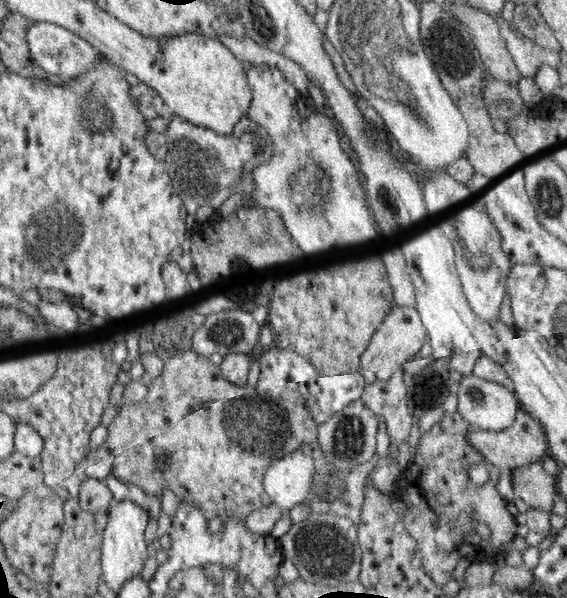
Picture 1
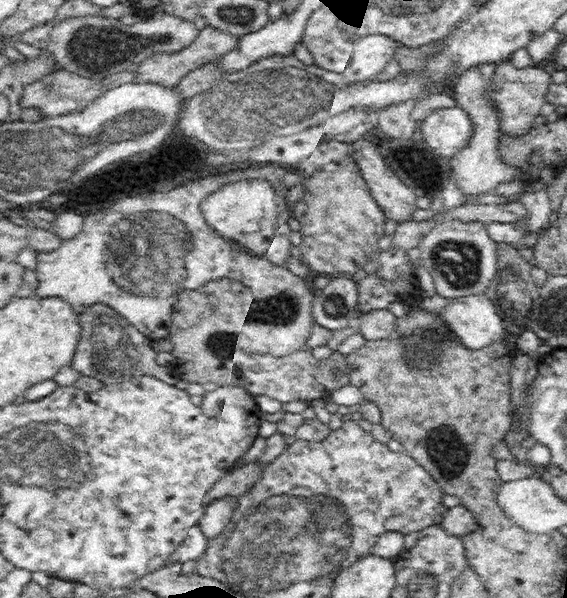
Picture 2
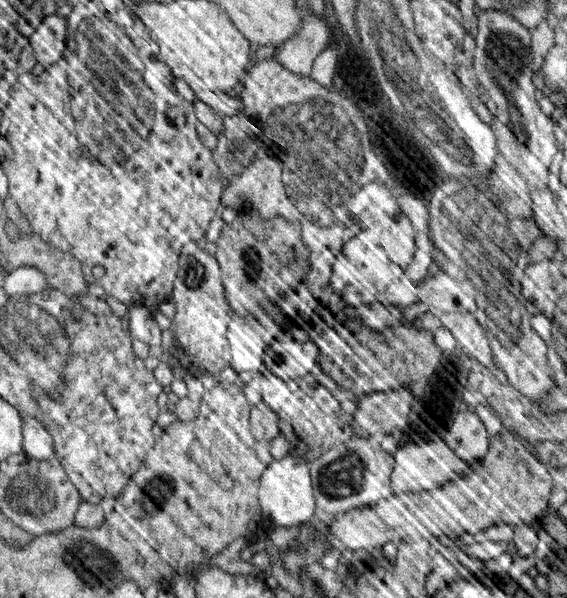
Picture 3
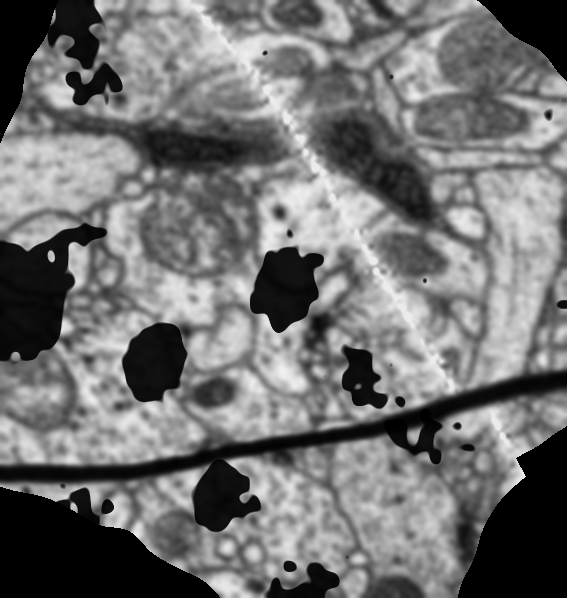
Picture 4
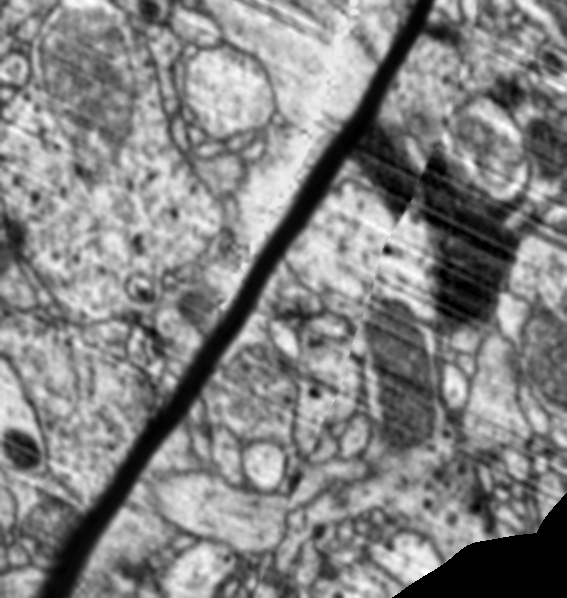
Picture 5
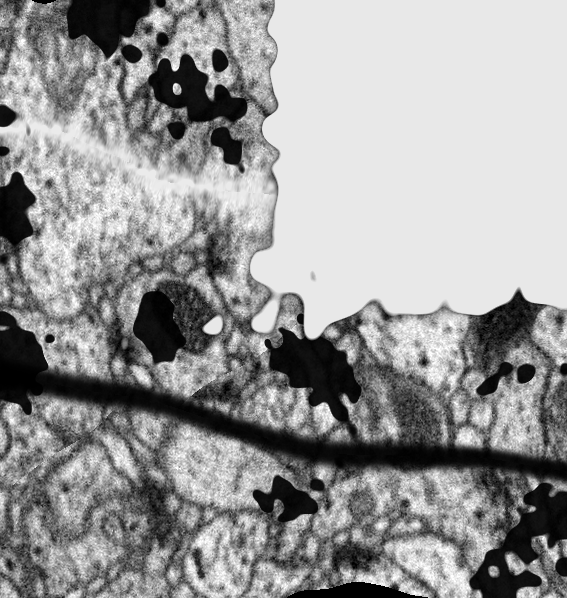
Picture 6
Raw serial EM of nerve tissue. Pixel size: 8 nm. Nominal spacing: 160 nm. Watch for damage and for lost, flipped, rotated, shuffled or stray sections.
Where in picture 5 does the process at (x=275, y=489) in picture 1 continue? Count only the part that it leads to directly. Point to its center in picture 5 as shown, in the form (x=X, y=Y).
(x=265, y=465)

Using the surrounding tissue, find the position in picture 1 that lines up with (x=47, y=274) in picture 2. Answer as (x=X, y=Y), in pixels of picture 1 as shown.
(x=269, y=84)

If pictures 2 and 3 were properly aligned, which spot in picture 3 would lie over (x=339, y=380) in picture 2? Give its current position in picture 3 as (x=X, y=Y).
(x=207, y=376)

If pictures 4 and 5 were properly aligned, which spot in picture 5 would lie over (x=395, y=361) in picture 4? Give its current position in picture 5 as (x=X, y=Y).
(x=294, y=399)

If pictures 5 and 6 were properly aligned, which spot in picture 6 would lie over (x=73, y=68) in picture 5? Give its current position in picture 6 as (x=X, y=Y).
(x=53, y=48)

